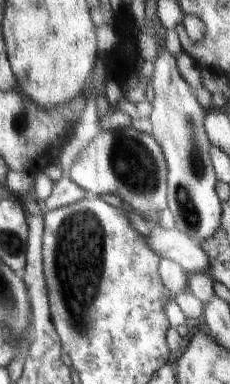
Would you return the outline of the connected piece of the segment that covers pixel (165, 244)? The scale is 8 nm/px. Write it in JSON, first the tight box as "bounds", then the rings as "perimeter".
{"bounds":[146,226,208,274],"perimeter":[[[156,226],[150,230],[146,242],[161,259],[177,262],[188,274],[207,272],[208,257],[203,248],[176,227],[168,230]]]}

